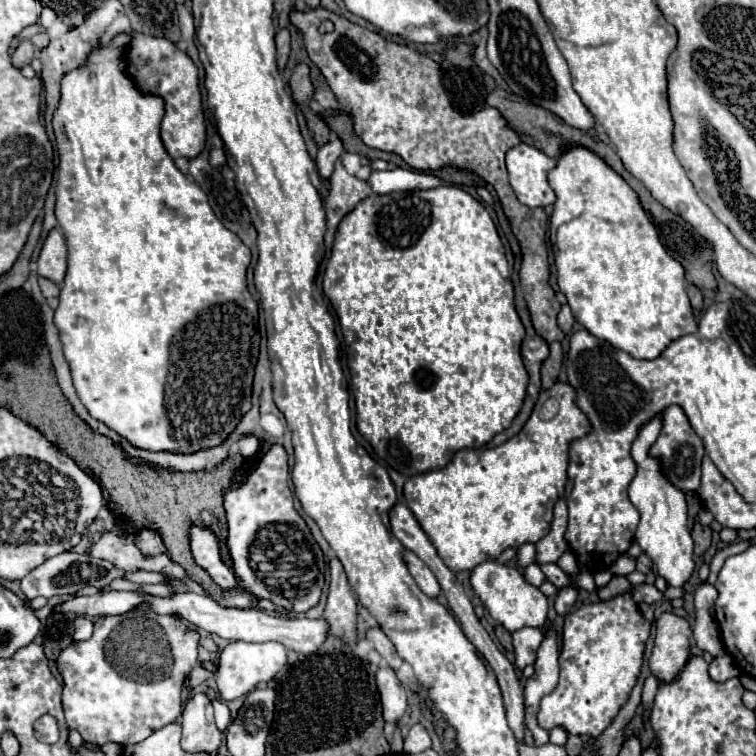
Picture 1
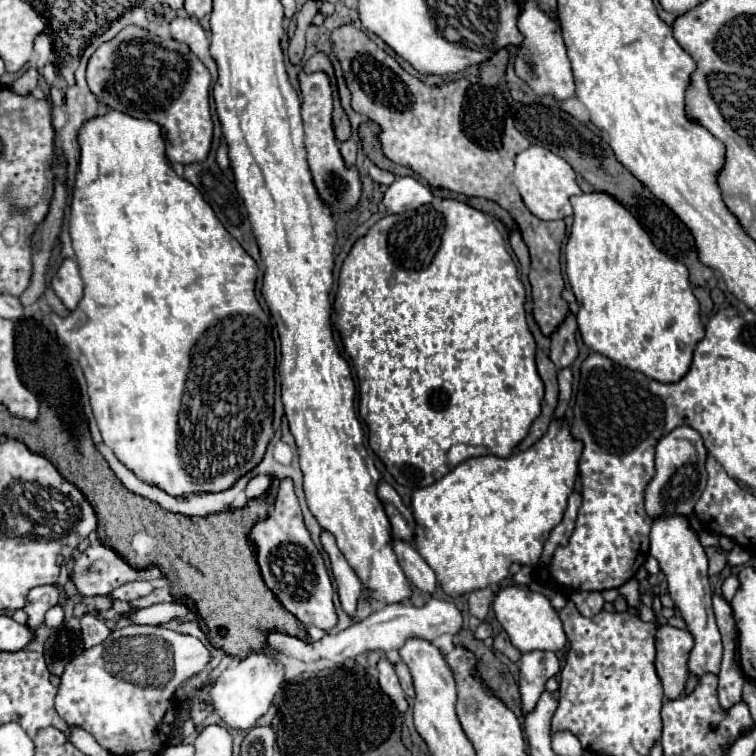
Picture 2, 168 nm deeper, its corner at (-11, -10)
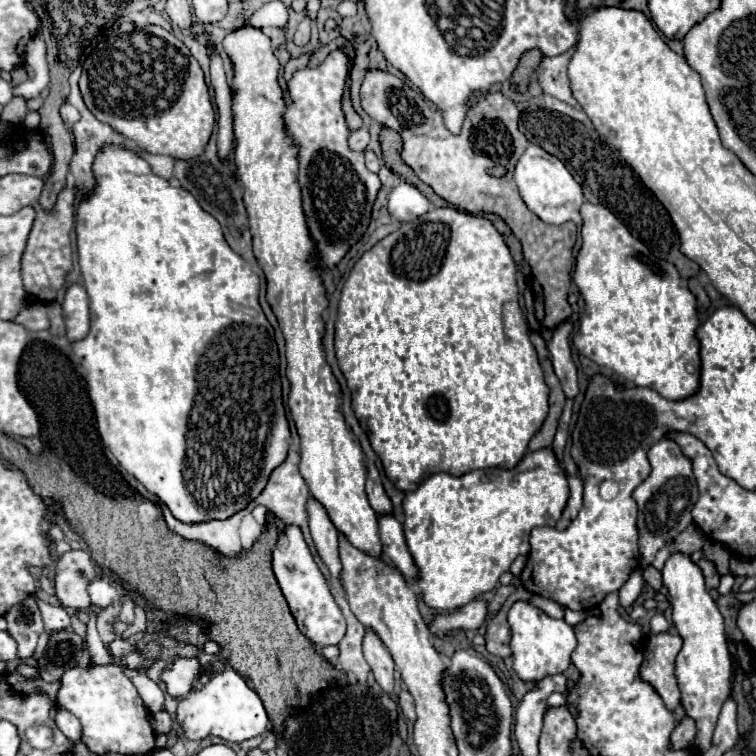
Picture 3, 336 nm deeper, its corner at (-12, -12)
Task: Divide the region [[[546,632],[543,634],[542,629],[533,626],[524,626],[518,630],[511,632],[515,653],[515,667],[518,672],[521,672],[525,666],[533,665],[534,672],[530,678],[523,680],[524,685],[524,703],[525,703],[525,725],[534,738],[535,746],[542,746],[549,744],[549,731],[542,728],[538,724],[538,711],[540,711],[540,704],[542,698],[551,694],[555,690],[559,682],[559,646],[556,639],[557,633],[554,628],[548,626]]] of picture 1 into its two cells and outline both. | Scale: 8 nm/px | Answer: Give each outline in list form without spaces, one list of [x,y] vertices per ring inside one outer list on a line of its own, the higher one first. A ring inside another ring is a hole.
[[[524,626],[511,632],[515,653],[515,667],[521,672],[525,666],[534,665],[537,649],[544,639],[542,629]]]
[[[548,626],[537,649],[534,672],[523,680],[525,725],[534,738],[535,746],[549,744],[549,731],[538,724],[538,711],[542,698],[551,694],[559,682],[559,646],[554,628]]]

